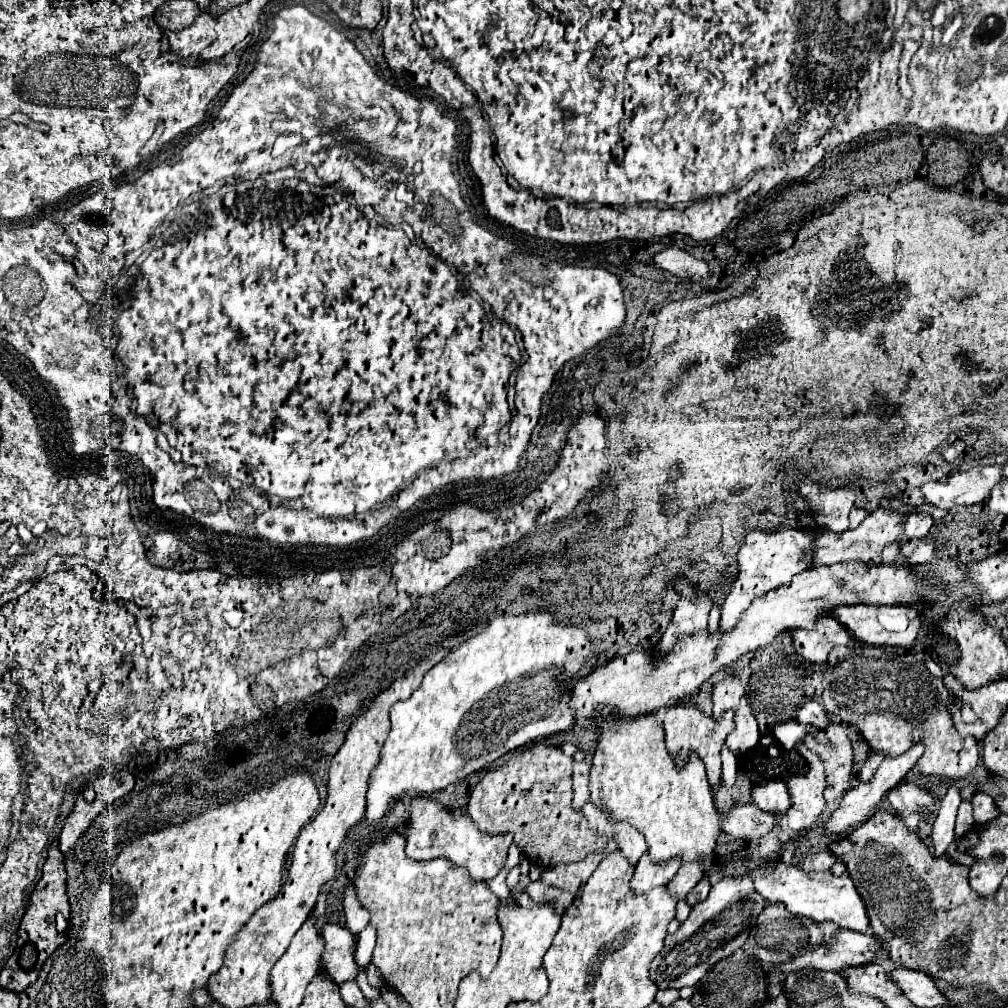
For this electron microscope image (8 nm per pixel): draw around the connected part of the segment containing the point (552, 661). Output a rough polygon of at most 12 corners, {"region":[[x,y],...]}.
{"region":[[492,618],[408,700],[366,824],[570,730],[594,644]]}

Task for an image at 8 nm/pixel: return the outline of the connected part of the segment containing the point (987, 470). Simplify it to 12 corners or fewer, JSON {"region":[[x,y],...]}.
{"region":[[1000,464],[974,466],[920,486],[924,504],[980,504],[1002,480]]}

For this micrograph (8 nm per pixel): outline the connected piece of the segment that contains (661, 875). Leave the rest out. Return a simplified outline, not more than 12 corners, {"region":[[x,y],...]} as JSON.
{"region":[[642,856],[630,886],[638,894],[674,878],[678,860],[654,864]]}

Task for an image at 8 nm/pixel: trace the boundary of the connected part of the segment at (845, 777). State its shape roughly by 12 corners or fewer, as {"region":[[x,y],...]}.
{"region":[[840,722],[818,728],[828,742],[804,744],[824,762],[826,802],[850,788],[852,744]]}

